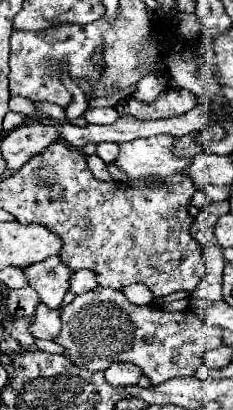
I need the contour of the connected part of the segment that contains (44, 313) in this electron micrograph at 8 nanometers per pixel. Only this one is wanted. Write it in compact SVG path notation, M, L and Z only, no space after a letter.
M39 305L35 311L35 323L31 327L33 335L39 339L55 339L61 333L61 315L45 305Z

